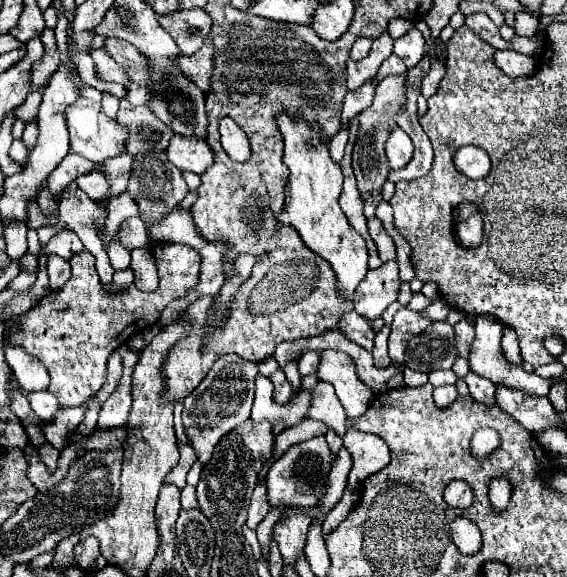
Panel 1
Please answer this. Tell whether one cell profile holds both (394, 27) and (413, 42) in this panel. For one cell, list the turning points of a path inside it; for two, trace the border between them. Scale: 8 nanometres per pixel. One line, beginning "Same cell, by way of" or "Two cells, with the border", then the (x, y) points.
Two cells, with the border (395, 40), (402, 37), (402, 35), (405, 35), (410, 29), (412, 29), (412, 27), (415, 26)

